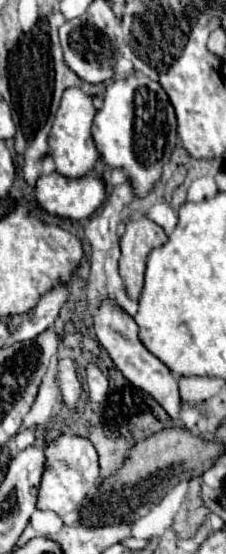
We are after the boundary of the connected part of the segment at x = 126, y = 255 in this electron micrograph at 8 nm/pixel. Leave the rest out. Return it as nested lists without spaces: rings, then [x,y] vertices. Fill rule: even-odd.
[[[146,216],[130,220],[120,240],[120,278],[130,300],[138,302],[144,286],[144,268],[150,250],[166,244],[164,230]]]

